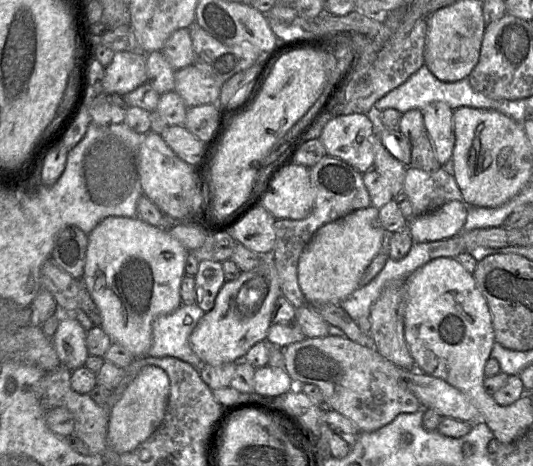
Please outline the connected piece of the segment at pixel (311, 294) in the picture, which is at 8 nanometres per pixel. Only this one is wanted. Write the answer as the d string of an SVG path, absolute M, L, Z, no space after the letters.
M370 205L320 227L305 246L298 261L298 283L306 303L340 304L360 287L360 278L374 257L384 248L387 231L381 224L379 209Z

